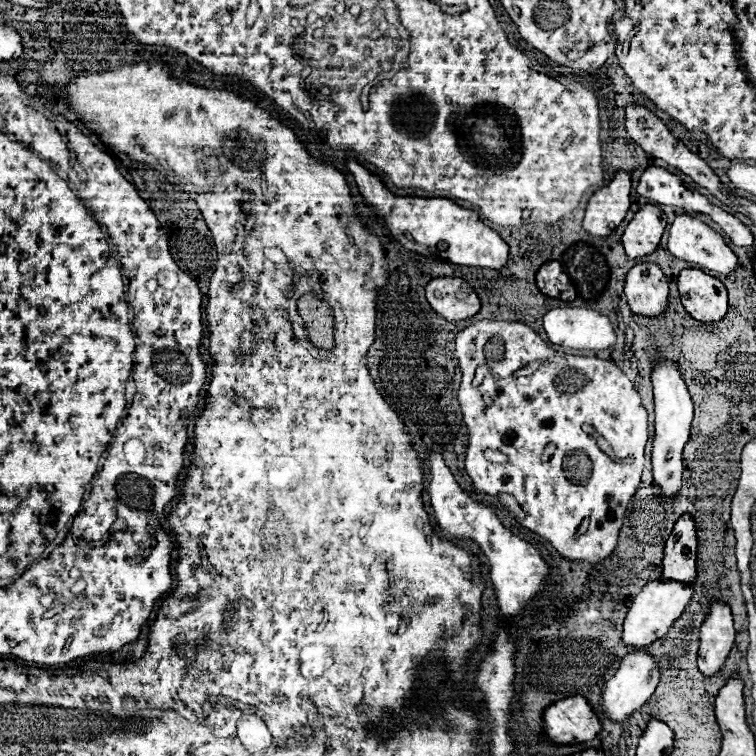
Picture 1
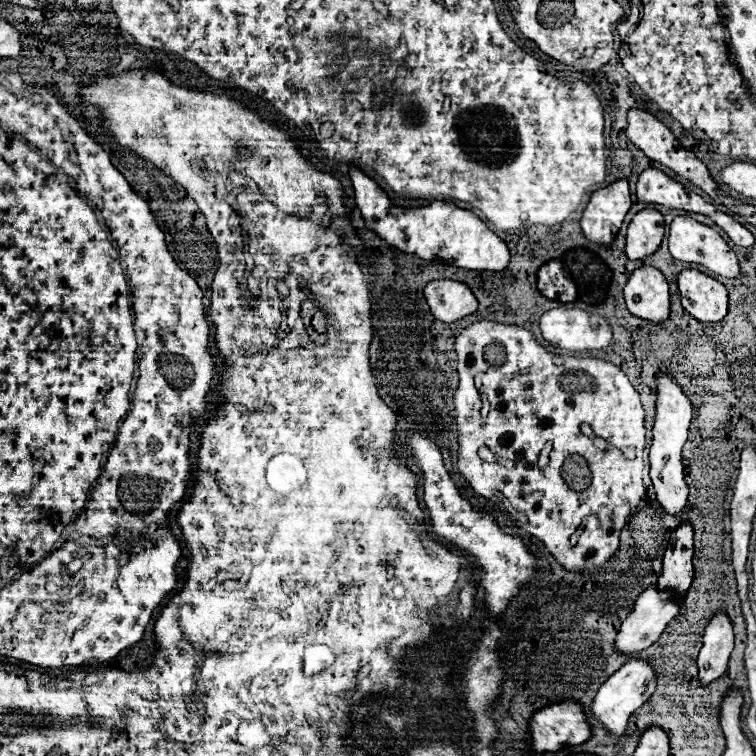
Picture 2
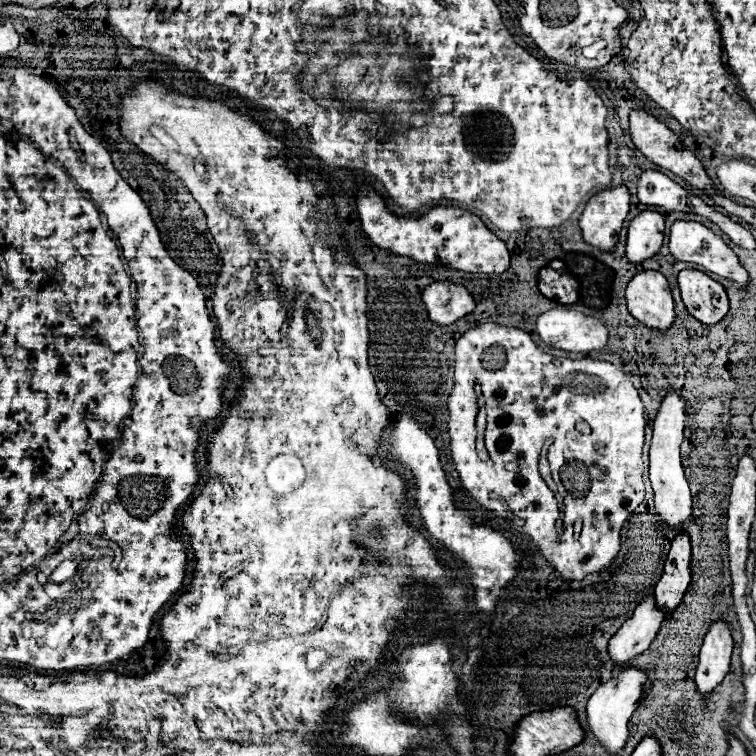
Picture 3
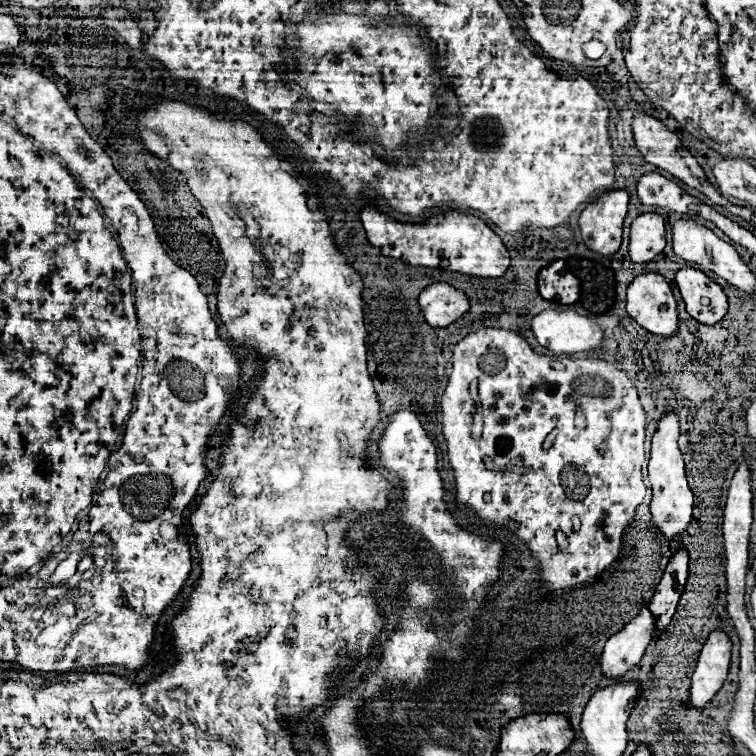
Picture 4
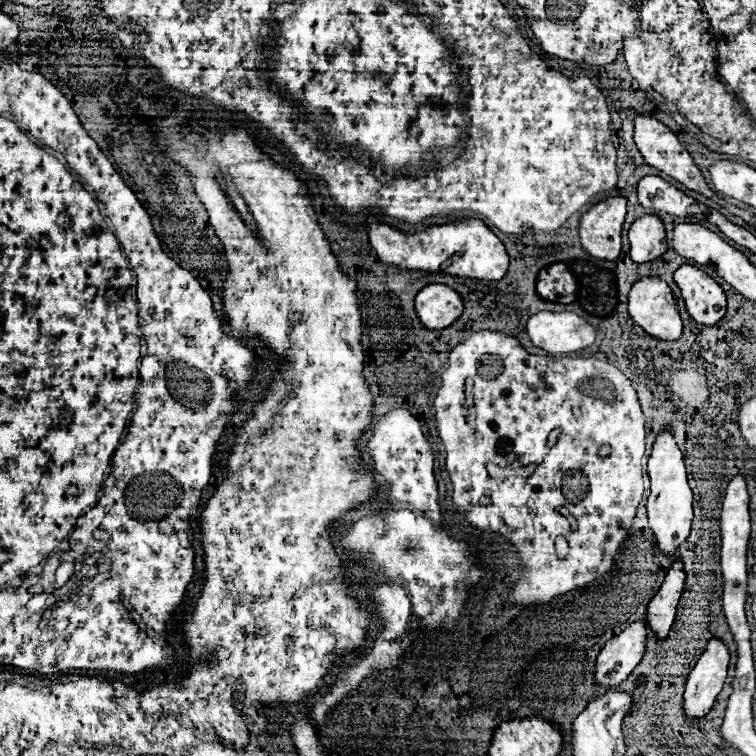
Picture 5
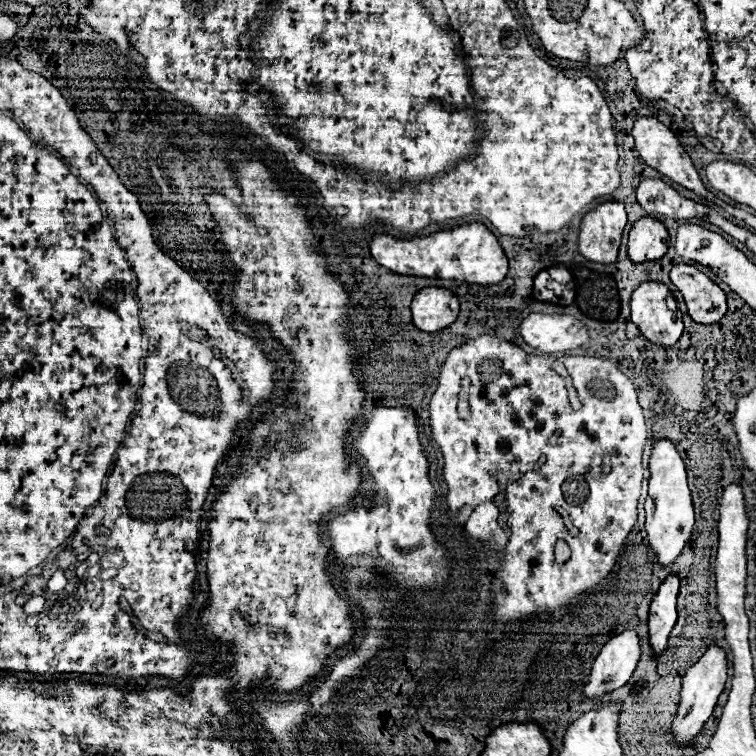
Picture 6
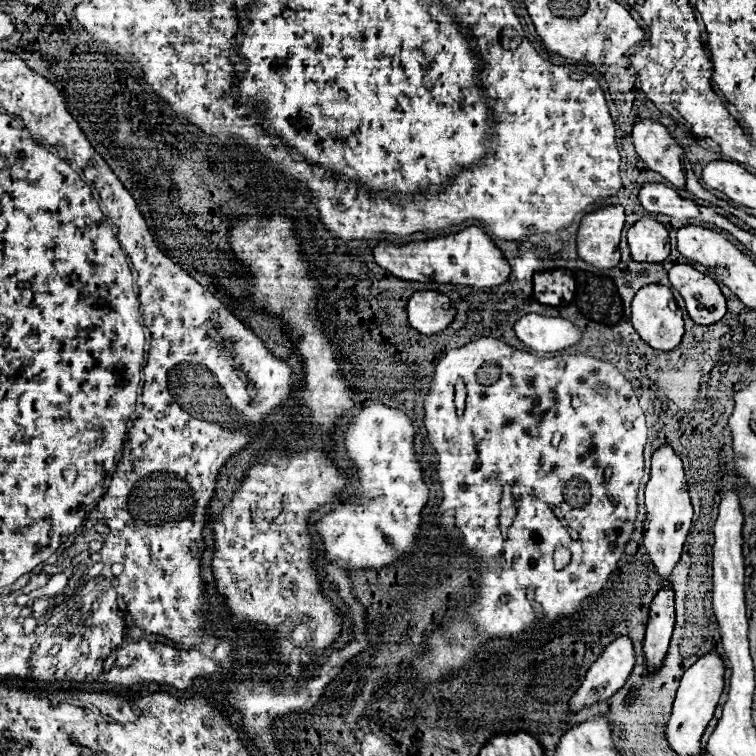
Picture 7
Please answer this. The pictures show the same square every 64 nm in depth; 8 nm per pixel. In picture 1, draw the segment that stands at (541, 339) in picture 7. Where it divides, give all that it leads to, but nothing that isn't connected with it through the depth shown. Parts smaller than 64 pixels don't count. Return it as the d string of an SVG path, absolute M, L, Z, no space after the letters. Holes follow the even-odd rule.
M552 308L544 314L544 330L552 344L574 350L606 350L616 340L612 322L590 308Z

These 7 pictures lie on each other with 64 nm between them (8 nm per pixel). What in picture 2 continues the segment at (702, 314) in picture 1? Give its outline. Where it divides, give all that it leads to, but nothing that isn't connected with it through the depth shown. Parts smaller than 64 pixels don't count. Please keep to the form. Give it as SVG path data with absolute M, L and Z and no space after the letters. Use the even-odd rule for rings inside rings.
M682 270L678 274L682 306L700 322L718 322L728 312L728 292L718 280L698 272Z

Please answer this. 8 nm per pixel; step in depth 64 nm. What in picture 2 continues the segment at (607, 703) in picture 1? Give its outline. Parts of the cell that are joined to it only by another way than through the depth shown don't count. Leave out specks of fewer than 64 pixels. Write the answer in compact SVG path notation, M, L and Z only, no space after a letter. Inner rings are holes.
M628 660L620 670L616 670L596 692L596 698L590 704L590 712L594 718L604 726L604 730L614 736L622 738L626 732L626 724L630 716L652 696L656 690L656 672L644 660Z

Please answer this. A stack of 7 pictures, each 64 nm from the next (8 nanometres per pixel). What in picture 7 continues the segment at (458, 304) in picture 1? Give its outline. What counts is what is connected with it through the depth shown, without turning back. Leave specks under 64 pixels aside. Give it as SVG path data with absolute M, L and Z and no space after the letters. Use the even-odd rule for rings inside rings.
M422 290L412 294L406 312L408 324L420 334L442 332L456 316L456 308L450 298L434 290Z

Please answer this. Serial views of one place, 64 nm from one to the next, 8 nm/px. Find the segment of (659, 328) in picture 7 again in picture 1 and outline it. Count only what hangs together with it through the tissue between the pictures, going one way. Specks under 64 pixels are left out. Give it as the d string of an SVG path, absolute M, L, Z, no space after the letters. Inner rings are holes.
M652 262L638 264L626 276L624 294L632 312L640 316L660 316L668 304L668 278Z

